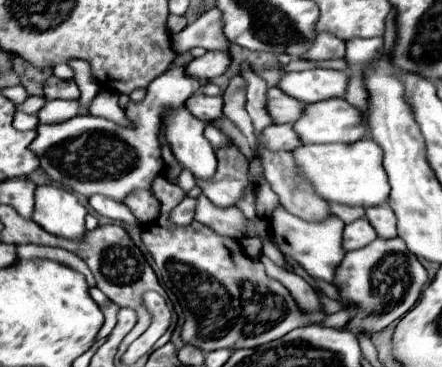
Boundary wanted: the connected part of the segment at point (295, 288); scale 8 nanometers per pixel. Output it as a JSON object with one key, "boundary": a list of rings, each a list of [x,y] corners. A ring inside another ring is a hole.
{"boundary":[[[262,255],[260,261],[264,263],[266,273],[268,273],[270,277],[278,279],[278,281],[292,293],[292,297],[294,297],[294,301],[296,301],[296,305],[298,305],[298,309],[300,309],[302,313],[320,311],[320,301],[318,301],[316,291],[314,291],[302,277],[298,277],[296,273],[284,271],[284,269],[278,267],[276,263],[272,263],[266,255]]]}

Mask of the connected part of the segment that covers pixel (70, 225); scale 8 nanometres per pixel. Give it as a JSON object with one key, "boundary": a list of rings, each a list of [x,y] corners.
{"boundary":[[[40,185],[36,187],[34,201],[32,221],[40,223],[42,229],[66,239],[84,237],[84,217],[88,209],[74,193],[56,185]]]}

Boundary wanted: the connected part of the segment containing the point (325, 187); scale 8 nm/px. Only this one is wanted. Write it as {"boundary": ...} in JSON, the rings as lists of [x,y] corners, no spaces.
{"boundary":[[[372,139],[356,143],[330,143],[330,145],[302,145],[294,151],[296,165],[312,181],[316,193],[326,201],[336,201],[352,207],[382,205],[390,195],[386,171],[382,167],[382,149]]]}

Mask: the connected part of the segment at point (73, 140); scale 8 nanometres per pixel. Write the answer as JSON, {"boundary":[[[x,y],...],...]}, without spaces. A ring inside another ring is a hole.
{"boundary":[[[184,67],[166,69],[148,85],[148,95],[140,105],[126,107],[126,117],[136,125],[136,129],[124,129],[114,121],[92,115],[76,115],[72,121],[64,121],[64,125],[38,125],[38,137],[32,141],[32,151],[40,157],[40,167],[56,185],[68,185],[84,197],[100,193],[122,203],[132,189],[150,189],[152,177],[164,173],[158,143],[158,129],[164,111],[168,107],[182,105],[196,91],[222,95],[220,87],[212,83],[202,87],[184,71]]]}

